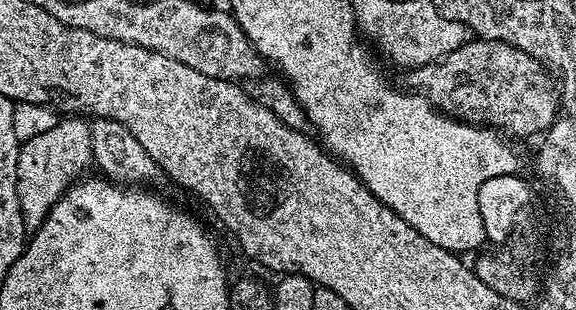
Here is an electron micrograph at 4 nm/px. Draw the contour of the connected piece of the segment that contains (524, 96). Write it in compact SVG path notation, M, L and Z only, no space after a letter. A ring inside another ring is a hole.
M468 39L441 61L411 69L405 76L407 86L427 97L441 113L505 131L511 138L544 134L560 113L560 94L546 66L503 41Z

